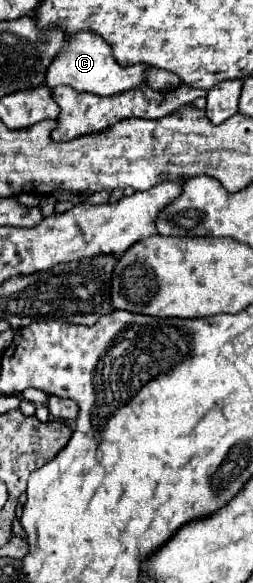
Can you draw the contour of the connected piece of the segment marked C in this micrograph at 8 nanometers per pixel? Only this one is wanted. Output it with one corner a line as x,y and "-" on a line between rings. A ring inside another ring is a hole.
80,31
78,35
66,37
66,45
58,51
58,55
52,59
48,71
46,71
46,85
50,89
66,85
76,91
88,91
88,93
98,93
98,95
116,95
128,89
136,89
138,85
146,83
144,73
146,65
132,65
132,67
122,67
116,63
112,49
106,41
100,41
102,37
90,31

